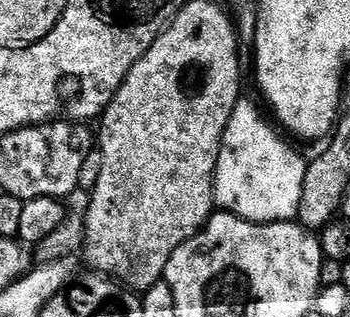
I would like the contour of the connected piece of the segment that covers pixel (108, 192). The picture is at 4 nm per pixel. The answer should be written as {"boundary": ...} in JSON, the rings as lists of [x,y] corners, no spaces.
{"boundary":[[[179,16],[166,27],[149,47],[147,53],[128,72],[123,86],[116,91],[114,98],[108,103],[105,113],[100,118],[102,123],[102,138],[100,134],[100,149],[104,156],[104,168],[100,171],[99,182],[90,196],[90,207],[86,210],[86,239],[84,254],[91,262],[95,271],[117,276],[129,289],[135,292],[145,292],[163,281],[166,265],[170,262],[172,252],[192,236],[196,236],[206,226],[210,215],[215,213],[214,173],[218,167],[218,157],[222,147],[222,137],[228,128],[228,120],[236,108],[239,98],[243,97],[242,62],[238,59],[238,42],[240,30],[235,19],[231,18],[186,18]]]}

